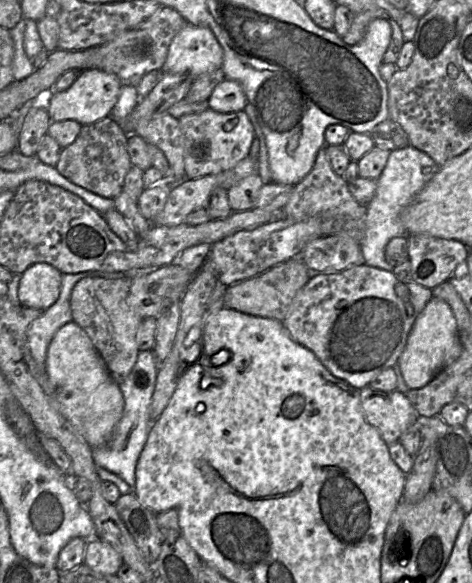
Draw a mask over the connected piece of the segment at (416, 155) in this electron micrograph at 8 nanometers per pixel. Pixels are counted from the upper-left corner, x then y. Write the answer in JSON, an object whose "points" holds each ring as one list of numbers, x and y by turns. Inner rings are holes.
{"points":[[411,144,402,149,390,151,387,163,377,179,377,188,372,201,367,205,364,236,360,247,364,256,364,264,393,273,394,267,385,259,385,247,390,239,406,236,401,222,403,210,412,202,421,189,439,170,439,165,425,152]]}

